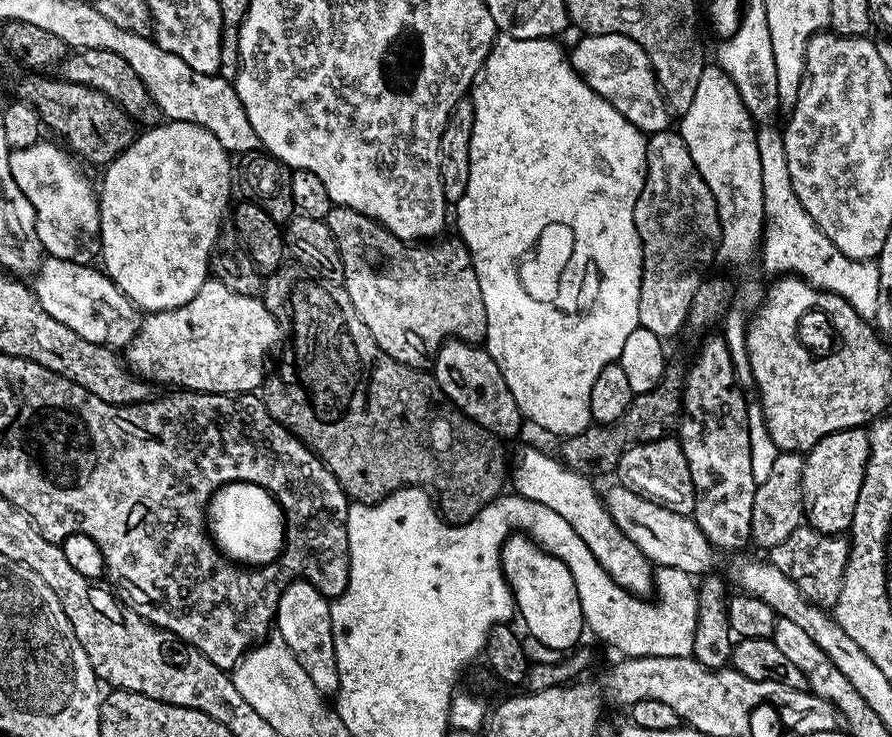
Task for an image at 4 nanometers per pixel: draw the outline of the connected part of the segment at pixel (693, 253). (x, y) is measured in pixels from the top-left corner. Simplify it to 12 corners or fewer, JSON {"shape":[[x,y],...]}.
{"shape":[[679,131],[646,139],[640,327],[672,336],[722,244]]}

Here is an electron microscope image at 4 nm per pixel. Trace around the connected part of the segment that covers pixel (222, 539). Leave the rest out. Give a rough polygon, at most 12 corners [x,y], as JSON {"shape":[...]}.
{"shape":[[262,486],[211,493],[206,532],[229,561],[268,566],[284,512]]}

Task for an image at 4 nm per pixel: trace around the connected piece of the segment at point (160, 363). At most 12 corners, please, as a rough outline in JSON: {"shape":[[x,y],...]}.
{"shape":[[211,278],[145,315],[137,376],[252,394],[281,339],[260,296]]}

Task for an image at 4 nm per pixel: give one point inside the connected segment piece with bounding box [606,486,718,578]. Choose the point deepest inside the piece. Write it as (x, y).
(668, 540)

